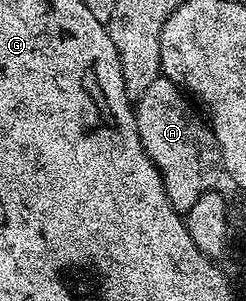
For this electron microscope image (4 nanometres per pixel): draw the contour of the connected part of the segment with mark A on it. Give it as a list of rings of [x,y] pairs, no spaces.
[[[164,76],[151,80],[147,92],[135,102],[139,140],[160,172],[171,204],[182,212],[188,212],[203,192],[218,185],[217,173],[220,175],[223,170],[221,149],[213,127],[202,115],[201,118],[197,115],[196,109],[186,91]]]

